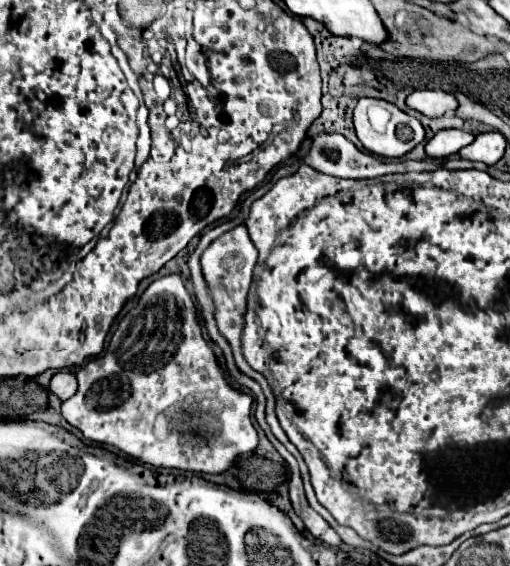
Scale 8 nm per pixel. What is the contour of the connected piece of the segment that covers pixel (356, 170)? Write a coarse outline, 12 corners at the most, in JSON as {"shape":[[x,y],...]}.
{"shape":[[332,132],[303,161],[338,178],[444,168],[434,160],[380,160]]}

